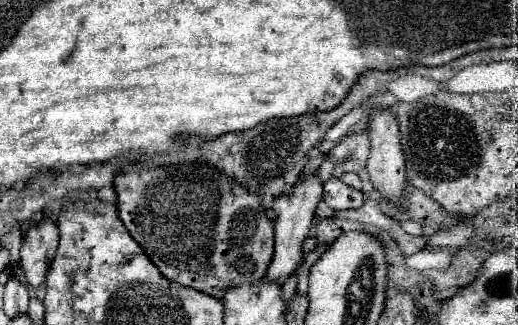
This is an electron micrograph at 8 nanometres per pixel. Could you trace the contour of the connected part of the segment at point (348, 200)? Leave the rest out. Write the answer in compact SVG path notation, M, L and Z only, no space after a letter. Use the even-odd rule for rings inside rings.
M332 177L324 183L324 203L334 211L358 209L364 203L364 197L362 197L362 191Z

